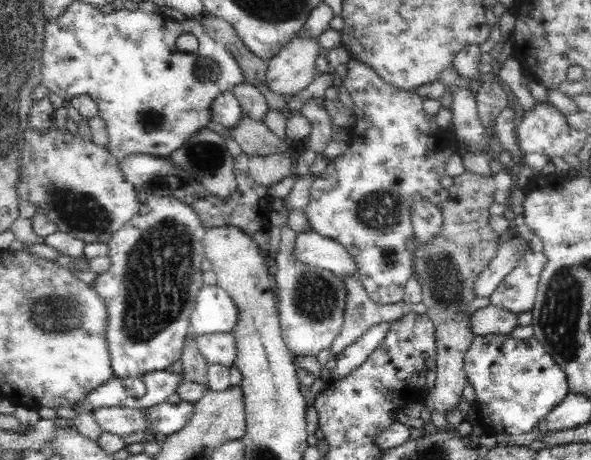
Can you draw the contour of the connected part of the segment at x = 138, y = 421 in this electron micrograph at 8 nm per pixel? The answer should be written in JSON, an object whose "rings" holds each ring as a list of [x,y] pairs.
{"rings":[[[100,408],[95,409],[93,416],[103,432],[108,432],[125,438],[130,433],[148,429],[148,420],[144,415],[147,409],[121,408]]]}

